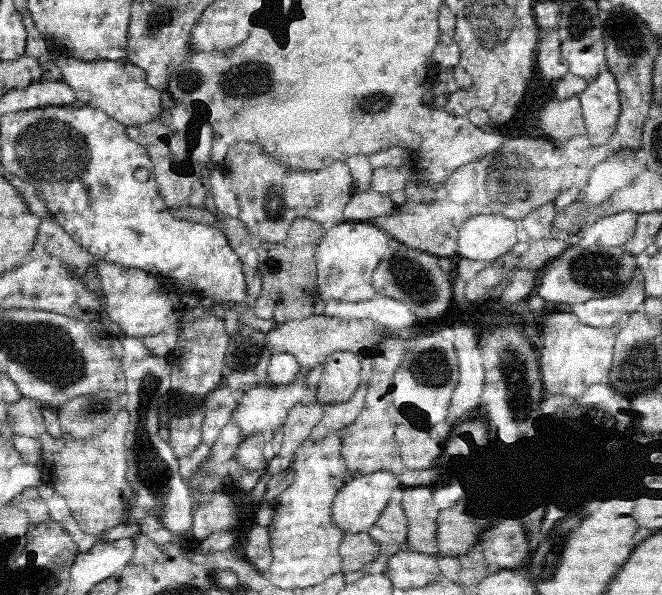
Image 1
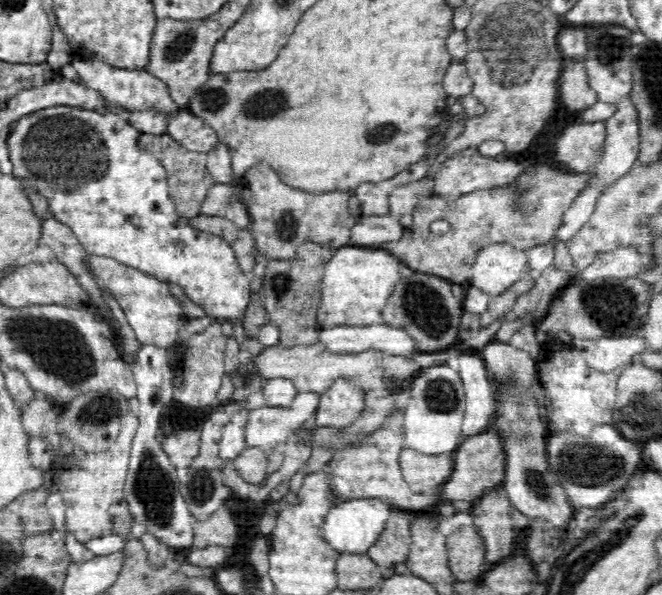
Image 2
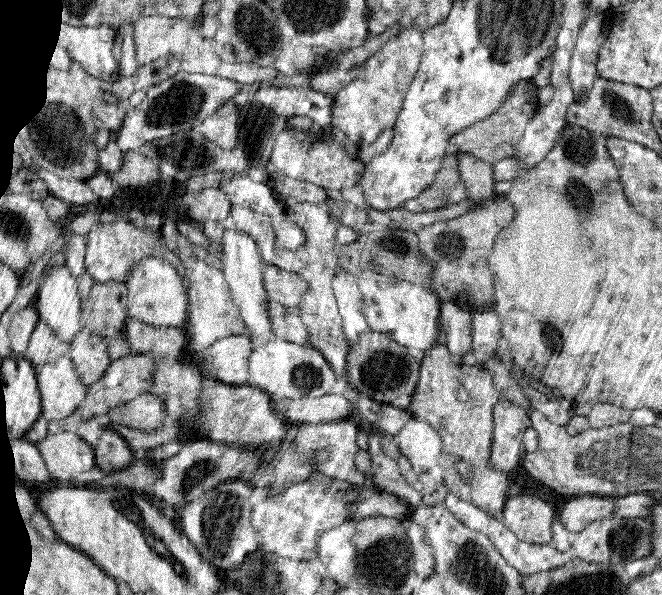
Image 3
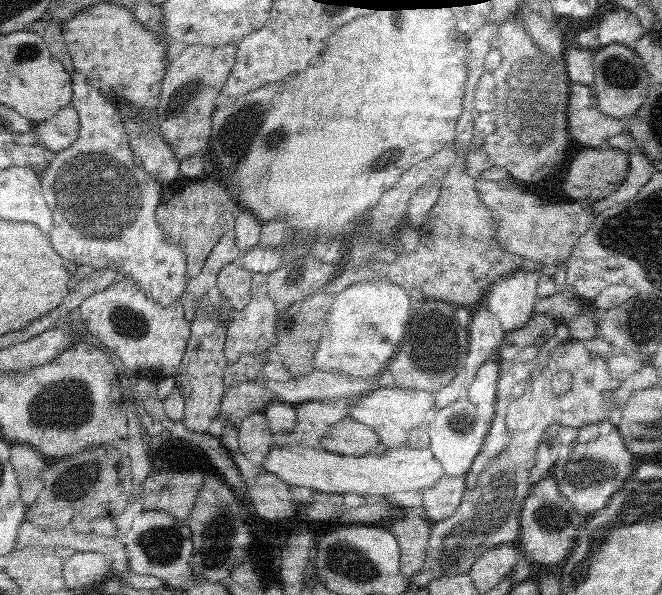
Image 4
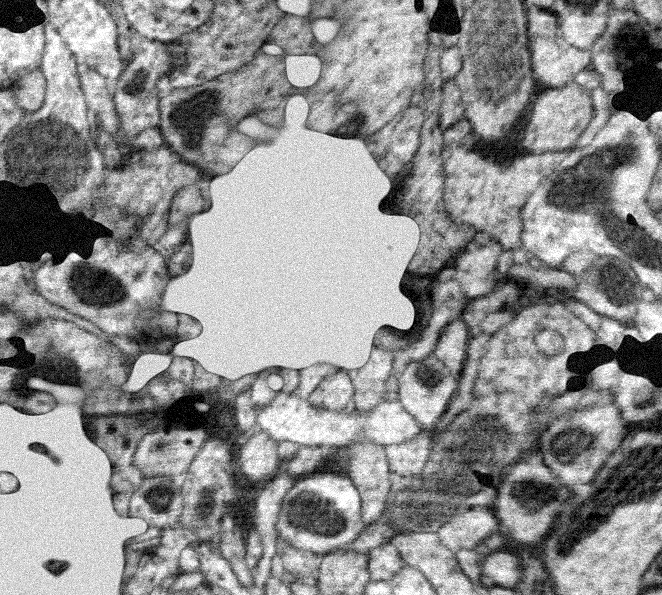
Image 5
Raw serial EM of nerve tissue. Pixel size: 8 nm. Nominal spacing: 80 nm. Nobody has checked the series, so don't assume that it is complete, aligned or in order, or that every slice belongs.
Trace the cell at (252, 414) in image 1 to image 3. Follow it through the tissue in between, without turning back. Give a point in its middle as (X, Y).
(258, 227)

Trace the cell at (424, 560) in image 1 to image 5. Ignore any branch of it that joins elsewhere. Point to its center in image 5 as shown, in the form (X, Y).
(386, 562)

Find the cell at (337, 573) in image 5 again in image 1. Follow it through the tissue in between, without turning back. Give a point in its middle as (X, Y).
(359, 550)

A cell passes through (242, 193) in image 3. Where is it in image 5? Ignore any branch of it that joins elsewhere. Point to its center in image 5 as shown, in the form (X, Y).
(262, 391)

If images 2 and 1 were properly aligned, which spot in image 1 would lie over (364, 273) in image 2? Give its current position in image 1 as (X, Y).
(354, 252)

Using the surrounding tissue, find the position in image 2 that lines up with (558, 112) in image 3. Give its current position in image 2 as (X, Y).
(171, 118)

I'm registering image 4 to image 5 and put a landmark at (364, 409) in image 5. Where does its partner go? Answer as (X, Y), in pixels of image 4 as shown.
(393, 459)

